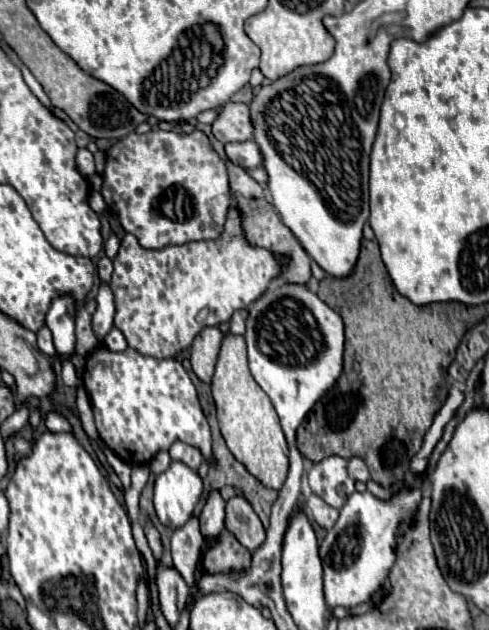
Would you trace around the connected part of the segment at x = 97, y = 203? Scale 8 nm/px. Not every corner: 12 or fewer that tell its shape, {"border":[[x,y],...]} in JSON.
{"border":[[97,191],[89,193],[89,207],[103,215],[107,205],[103,201],[103,195]]}

